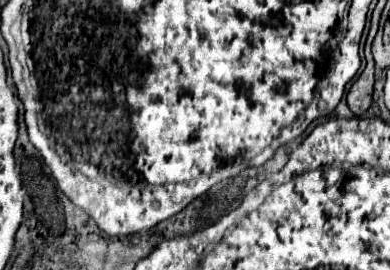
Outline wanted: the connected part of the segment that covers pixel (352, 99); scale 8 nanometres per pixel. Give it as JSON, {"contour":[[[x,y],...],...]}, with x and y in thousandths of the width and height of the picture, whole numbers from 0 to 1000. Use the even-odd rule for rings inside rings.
{"contour":[[[941,233],[921,293],[900,315],[890,344],[890,389],[905,411],[905,426],[931,426],[951,389],[951,344],[956,344],[956,233]]]}

